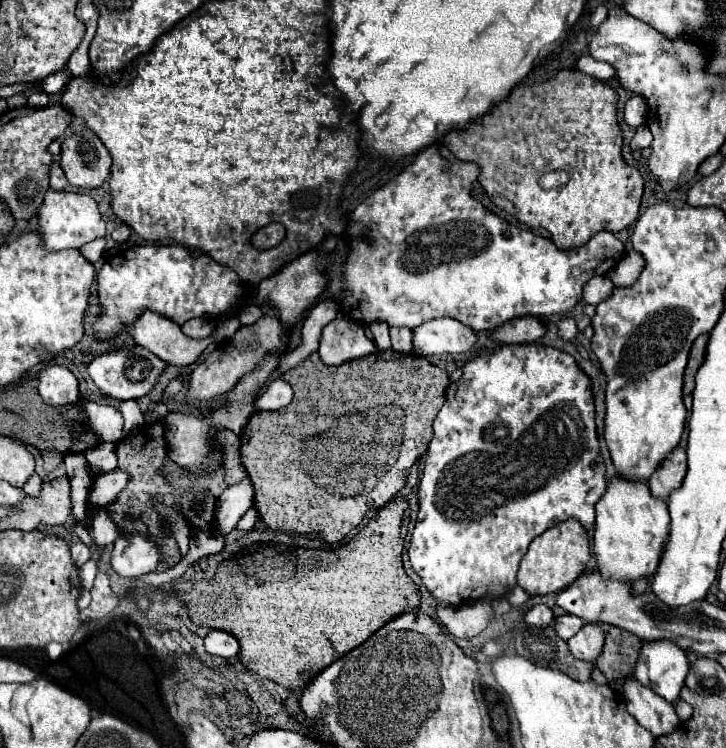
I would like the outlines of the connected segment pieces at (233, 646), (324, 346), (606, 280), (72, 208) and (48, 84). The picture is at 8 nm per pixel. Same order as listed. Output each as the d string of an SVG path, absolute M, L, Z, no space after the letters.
M213 630L207 638L205 638L205 648L209 654L213 656L221 656L221 658L235 658L241 650L239 640L223 630Z
M339 314L333 322L325 326L319 342L319 356L329 366L373 354L375 350L377 346L365 336L363 326L353 322L345 314Z
M599 276L595 280L589 280L583 288L583 298L587 304L597 306L599 302L607 300L611 296L611 292L615 290L615 284L611 282L609 276Z
M49 188L45 192L43 204L37 210L39 228L37 234L41 236L43 248L49 252L59 252L67 248L81 248L83 244L103 238L105 236L105 220L99 212L97 202L87 192L65 192L65 190L53 190Z
M61 70L61 72L53 72L53 74L47 76L45 80L41 80L39 86L43 88L43 92L47 92L47 94L55 94L55 92L59 92L59 90L63 88L65 80L67 80L67 72Z

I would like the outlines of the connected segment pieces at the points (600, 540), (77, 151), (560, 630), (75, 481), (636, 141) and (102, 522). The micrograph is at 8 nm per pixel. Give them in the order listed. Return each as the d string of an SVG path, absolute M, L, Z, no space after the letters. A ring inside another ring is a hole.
M613 478L611 484L607 486L607 492L603 494L603 498L597 502L595 506L597 510L597 520L595 520L595 534L593 534L593 552L595 552L595 560L599 564L599 572L601 576L611 582L611 580L619 580L619 582L627 582L633 584L639 578L647 578L653 580L653 574L657 572L663 548L667 544L667 536L669 536L669 512L667 512L667 504L663 500L657 500L649 494L649 486L645 484L633 484L621 478Z
M83 130L63 140L61 168L73 186L99 188L109 176L111 156L97 134Z
M565 614L565 616L555 618L555 632L559 638L565 638L565 640L569 640L581 626L583 626L581 618L577 618L573 614Z
M67 454L65 456L65 468L67 476L71 480L71 498L73 498L73 514L81 526L89 524L89 512L87 512L87 496L89 488L93 484L93 472L81 454Z
M645 124L645 126L637 128L637 132L635 132L633 140L631 140L631 148L633 150L643 150L643 148L651 146L651 142L653 142L653 134L651 134L651 130Z
M97 508L93 514L97 516L97 530L93 530L93 540L99 548L105 548L107 544L113 544L119 538L117 526L101 508Z

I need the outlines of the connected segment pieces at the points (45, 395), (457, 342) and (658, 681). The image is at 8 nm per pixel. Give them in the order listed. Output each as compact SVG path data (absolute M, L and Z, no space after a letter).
M49 366L39 374L39 394L51 406L67 406L79 402L77 378L65 366Z
M435 318L413 330L413 350L421 356L463 354L477 346L477 332L455 318Z
M669 640L643 642L633 678L667 702L675 702L689 672L687 654Z

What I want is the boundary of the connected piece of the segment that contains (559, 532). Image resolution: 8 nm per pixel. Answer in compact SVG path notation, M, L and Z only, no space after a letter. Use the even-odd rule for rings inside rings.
M569 518L565 522L559 522L553 528L545 530L541 536L537 536L529 544L529 550L523 556L521 566L519 566L517 582L531 596L559 592L559 590L563 590L567 584L571 584L573 580L577 580L583 574L589 558L591 558L589 534L581 526L581 522L577 522L575 518Z

